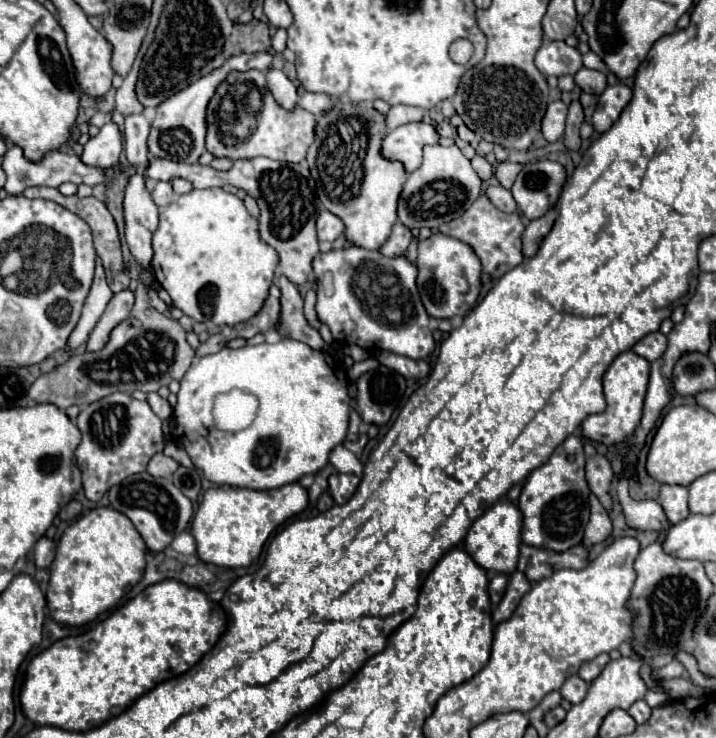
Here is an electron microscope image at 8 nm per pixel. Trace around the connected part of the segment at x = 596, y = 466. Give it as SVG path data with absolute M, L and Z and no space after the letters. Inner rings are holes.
M593 455L589 457L587 465L585 465L585 471L587 471L587 483L589 483L589 489L593 491L593 495L601 501L601 505L611 513L613 511L613 497L611 497L611 483L615 479L615 473L613 473L613 467L611 463L603 457L603 455Z

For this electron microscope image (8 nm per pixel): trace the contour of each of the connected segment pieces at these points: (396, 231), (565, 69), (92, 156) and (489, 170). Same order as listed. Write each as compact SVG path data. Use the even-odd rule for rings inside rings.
M397 221L393 225L393 231L389 235L389 239L383 243L381 247L381 253L387 255L387 257L393 257L393 255L403 255L407 251L407 245L411 241L411 229L407 225L403 225L401 221Z
M549 41L543 43L535 55L535 65L543 75L575 75L583 63L579 59L579 51L575 47L565 45L563 41ZM561 57L567 57L569 63L561 63Z
M109 121L99 129L97 137L85 143L79 159L89 167L107 169L107 167L115 167L119 155L121 155L121 135L117 125Z
M475 155L475 157L471 159L471 165L473 165L473 169L477 171L477 175L479 175L483 181L487 181L487 179L493 177L493 167L491 167L491 163L489 163L485 157Z

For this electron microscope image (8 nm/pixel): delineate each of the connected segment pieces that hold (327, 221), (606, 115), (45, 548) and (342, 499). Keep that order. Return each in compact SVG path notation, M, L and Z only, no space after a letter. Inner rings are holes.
M321 211L319 213L319 217L317 217L319 241L335 241L343 233L345 233L345 225L337 215L333 215L331 211Z
M617 83L613 87L607 87L597 103L597 109L593 113L593 127L597 133L607 131L621 115L625 105L631 101L631 89L623 83Z
M41 537L35 543L35 567L37 569L49 569L53 559L55 559L55 543L47 537Z
M333 473L333 475L329 477L329 491L331 491L335 503L337 503L337 505L345 505L345 503L351 499L351 495L355 493L355 489L359 487L359 481L361 481L361 479L355 477L355 475Z

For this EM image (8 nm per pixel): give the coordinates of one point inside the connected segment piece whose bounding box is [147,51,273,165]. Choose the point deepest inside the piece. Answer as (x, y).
(178, 132)

